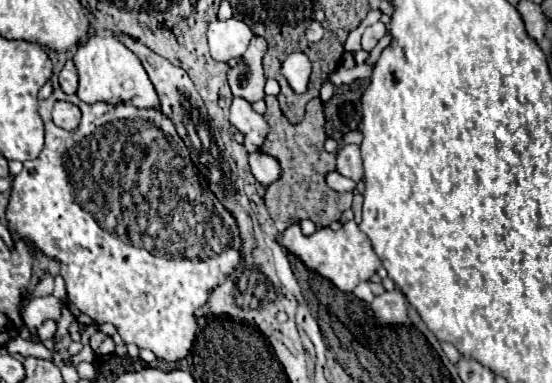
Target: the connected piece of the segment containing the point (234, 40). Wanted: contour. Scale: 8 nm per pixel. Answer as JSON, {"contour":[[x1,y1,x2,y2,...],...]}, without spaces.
{"contour":[[238,18,214,20,208,26,208,46,210,54,218,62,228,62,240,58,252,40,252,30]]}

